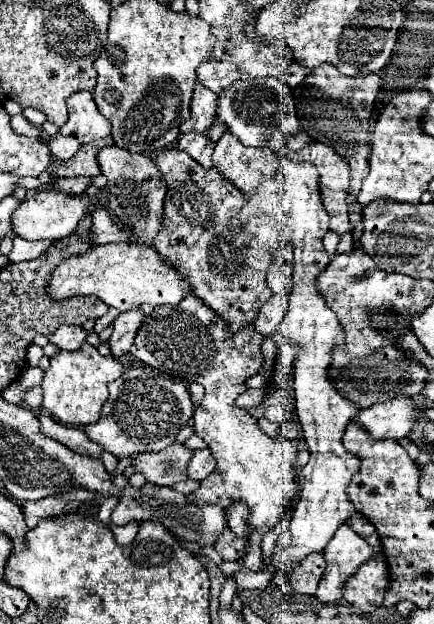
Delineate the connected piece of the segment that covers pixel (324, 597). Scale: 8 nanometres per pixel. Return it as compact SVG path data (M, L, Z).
M341 525L323 555L327 561L327 569L321 577L315 599L319 603L333 605L343 599L343 587L347 585L349 577L357 573L361 563L369 559L371 547L365 543L365 539L353 533L349 525Z

